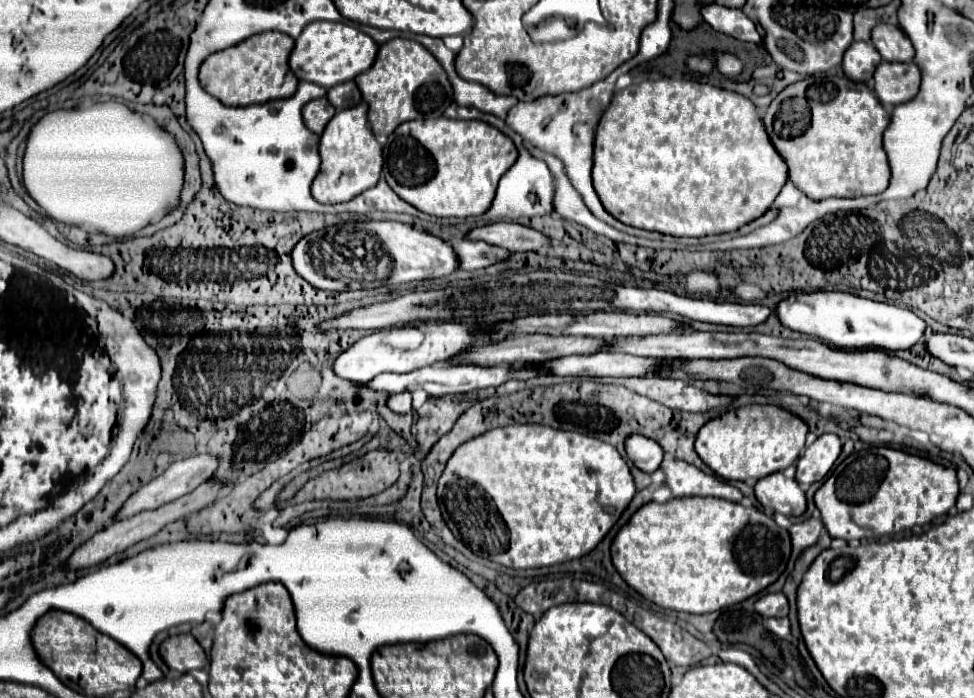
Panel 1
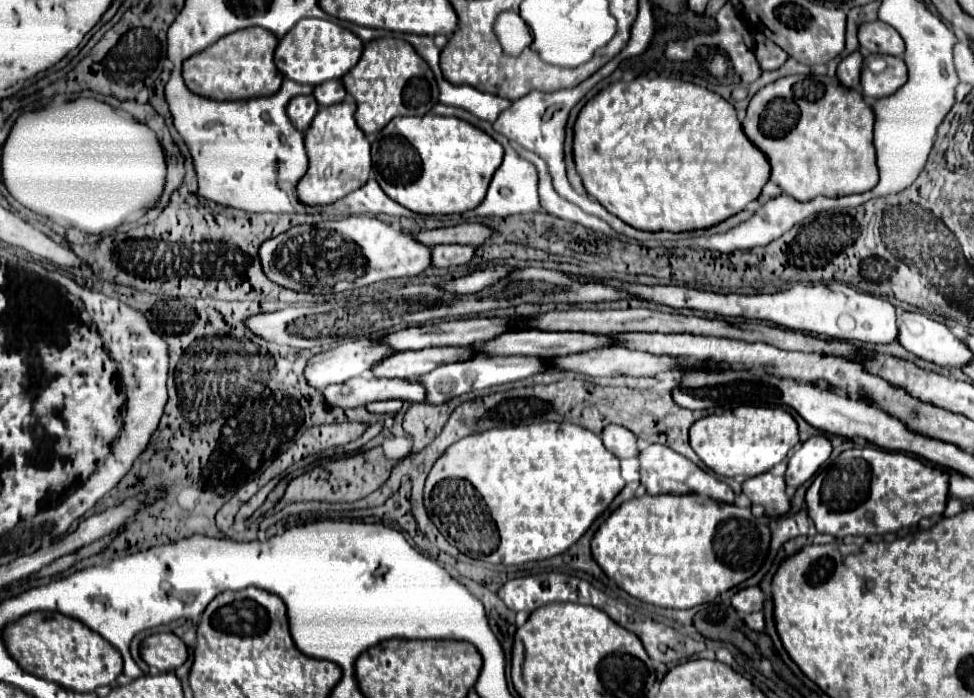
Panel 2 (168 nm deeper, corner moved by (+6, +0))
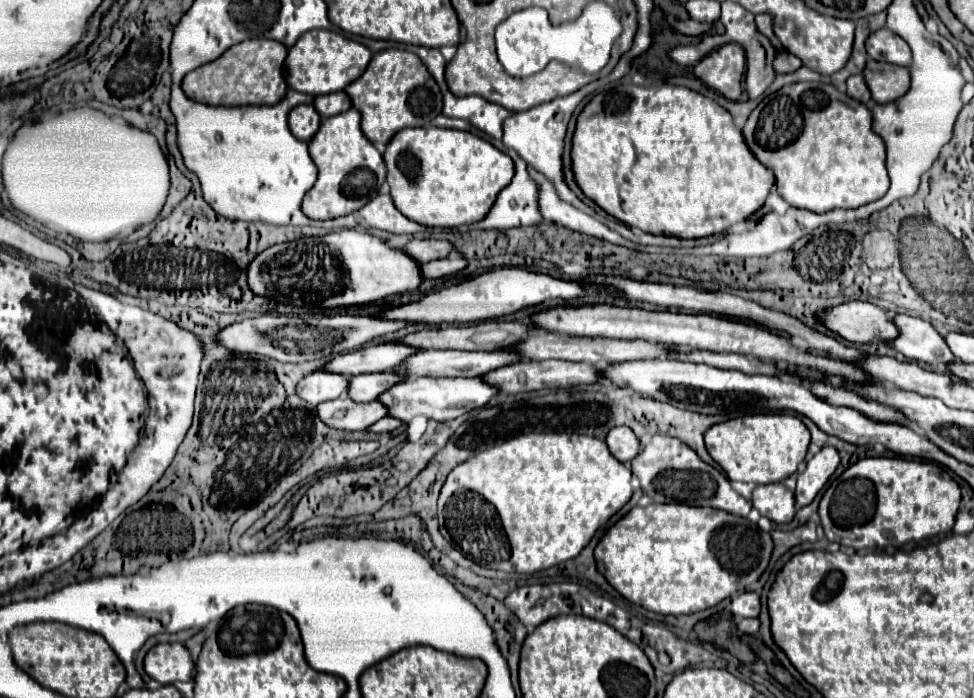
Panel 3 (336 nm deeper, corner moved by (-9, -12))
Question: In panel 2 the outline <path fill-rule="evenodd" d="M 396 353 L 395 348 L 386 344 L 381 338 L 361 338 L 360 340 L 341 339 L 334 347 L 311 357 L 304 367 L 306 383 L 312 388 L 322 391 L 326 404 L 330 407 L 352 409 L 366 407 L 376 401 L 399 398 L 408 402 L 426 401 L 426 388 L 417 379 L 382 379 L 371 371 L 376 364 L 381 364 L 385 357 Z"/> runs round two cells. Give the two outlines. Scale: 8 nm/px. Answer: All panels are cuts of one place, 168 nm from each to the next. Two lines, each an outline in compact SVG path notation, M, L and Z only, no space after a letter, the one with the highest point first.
M361 338L360 340L341 339L334 347L311 357L304 367L306 383L318 391L323 391L329 385L344 384L346 380L351 380L356 376L370 373L376 364L381 364L385 357L396 353L395 348L386 344L381 338Z
M370 372L346 380L344 384L329 385L322 395L330 407L355 409L389 398L409 400L410 403L424 402L426 388L417 379L382 379Z

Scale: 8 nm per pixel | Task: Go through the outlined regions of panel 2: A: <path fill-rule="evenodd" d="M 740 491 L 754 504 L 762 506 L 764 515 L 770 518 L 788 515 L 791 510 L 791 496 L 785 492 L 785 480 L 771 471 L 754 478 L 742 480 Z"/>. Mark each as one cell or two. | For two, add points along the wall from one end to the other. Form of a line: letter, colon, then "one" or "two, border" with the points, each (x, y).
A: one

